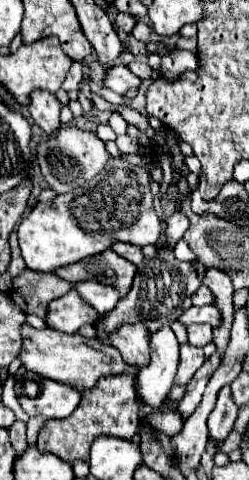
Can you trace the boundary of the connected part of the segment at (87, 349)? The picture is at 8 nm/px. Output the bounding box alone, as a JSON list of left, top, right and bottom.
[19,323,137,391]

